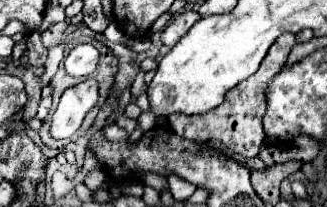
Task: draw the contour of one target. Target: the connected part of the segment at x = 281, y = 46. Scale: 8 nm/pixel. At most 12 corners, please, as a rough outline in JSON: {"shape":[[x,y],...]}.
{"shape":[[293,34],[279,36],[261,68],[203,114],[171,114],[181,138],[219,142],[255,158],[265,140],[265,90]]}

